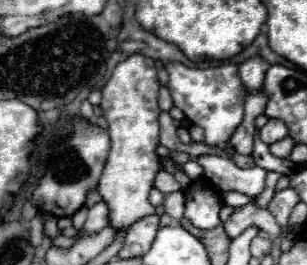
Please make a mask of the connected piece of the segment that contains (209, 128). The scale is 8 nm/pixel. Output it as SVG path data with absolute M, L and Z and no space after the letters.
M168 62L166 70L170 76L168 90L172 94L174 106L178 106L192 124L204 128L204 144L218 146L226 154L234 154L230 138L242 122L246 96L246 86L238 76L238 64L224 62L214 68L188 68L180 62Z

